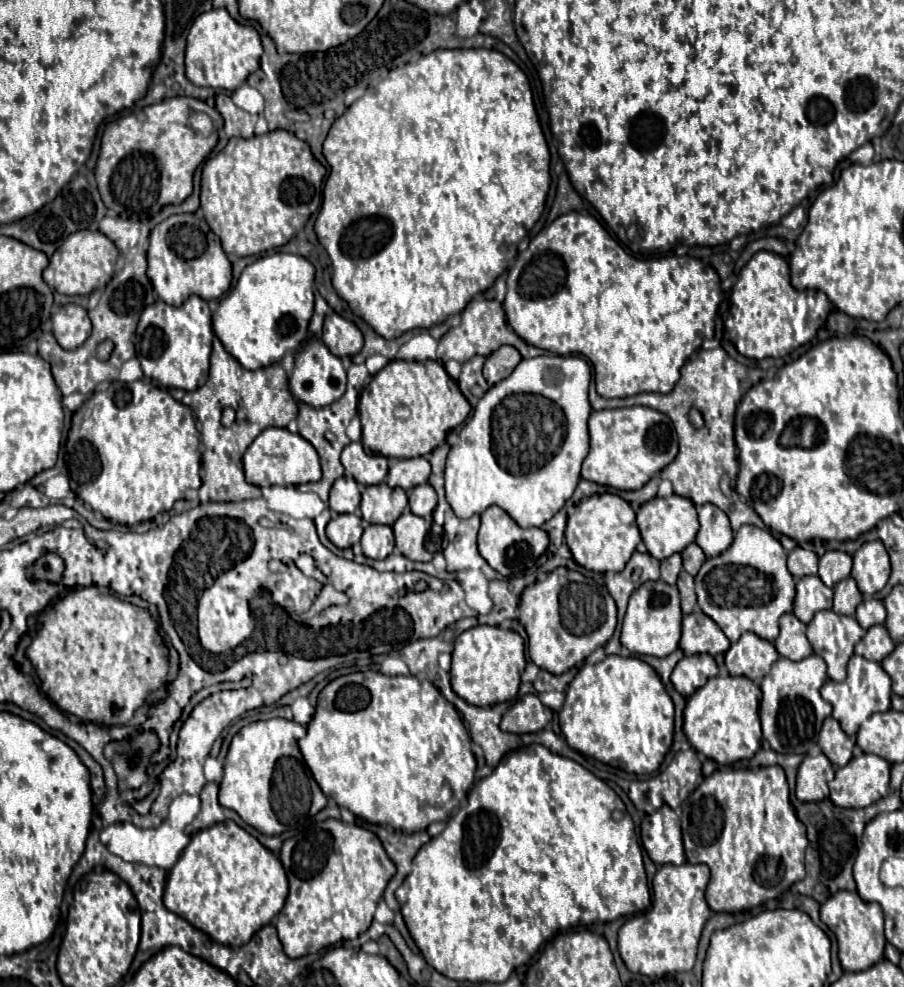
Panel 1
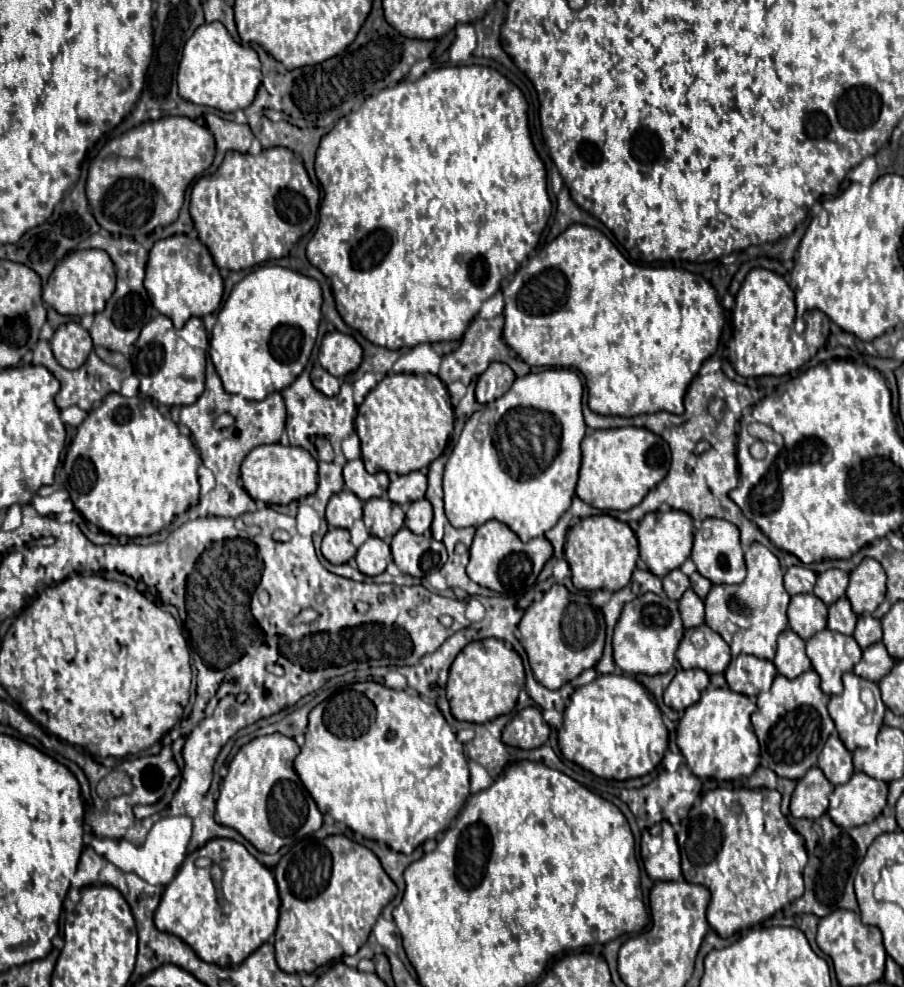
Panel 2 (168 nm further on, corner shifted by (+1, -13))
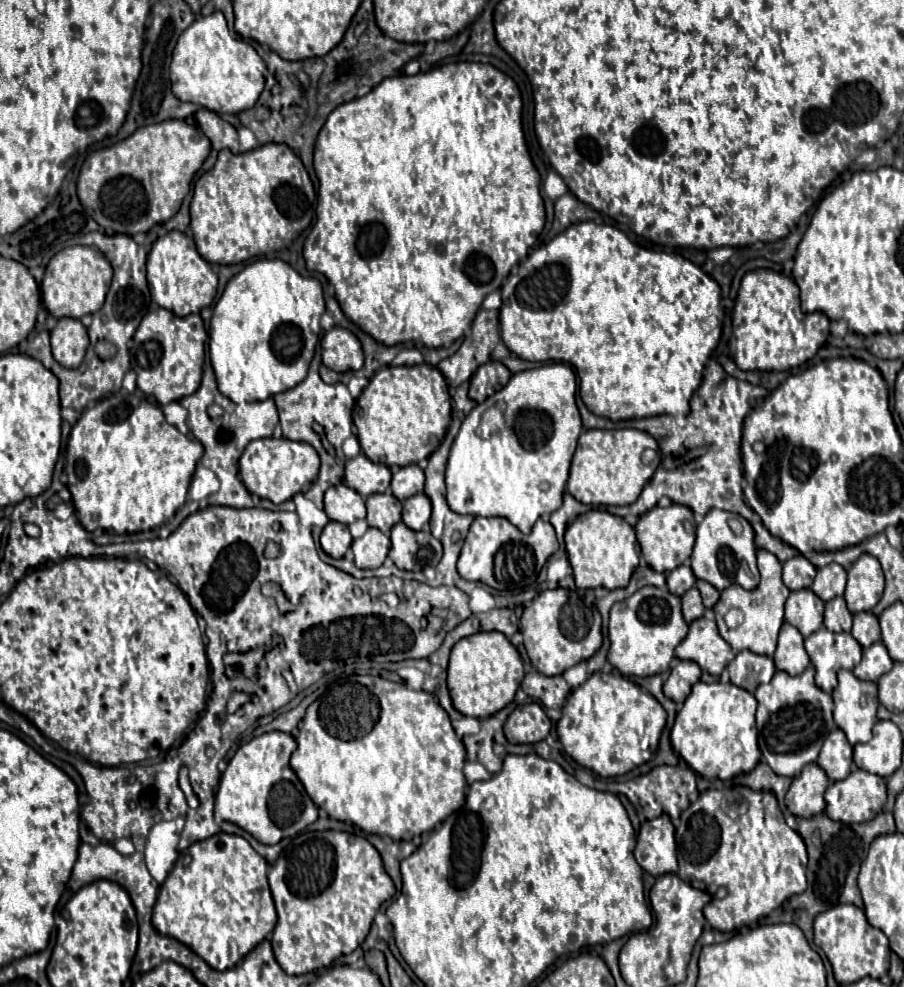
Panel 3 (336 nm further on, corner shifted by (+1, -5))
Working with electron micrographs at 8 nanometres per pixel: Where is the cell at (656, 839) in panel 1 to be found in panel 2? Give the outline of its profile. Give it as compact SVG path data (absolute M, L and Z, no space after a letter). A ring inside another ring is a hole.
M660 821L658 825L642 831L640 857L650 879L654 881L682 879L676 833L668 821Z

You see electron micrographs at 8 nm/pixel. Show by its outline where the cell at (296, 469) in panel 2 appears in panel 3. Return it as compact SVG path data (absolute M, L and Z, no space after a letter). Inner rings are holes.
M274 437L256 439L248 443L238 461L240 479L246 485L246 489L258 495L260 499L270 499L276 505L292 499L296 493L302 493L304 487L316 479L318 469L320 469L320 457L312 445L290 439L274 439Z

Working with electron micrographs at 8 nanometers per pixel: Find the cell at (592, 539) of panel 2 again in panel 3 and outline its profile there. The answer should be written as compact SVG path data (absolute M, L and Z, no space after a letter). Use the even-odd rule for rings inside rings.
M590 509L580 515L564 535L570 565L574 569L574 579L578 589L618 589L628 585L640 559L640 545L636 541L634 529L622 519L608 511Z

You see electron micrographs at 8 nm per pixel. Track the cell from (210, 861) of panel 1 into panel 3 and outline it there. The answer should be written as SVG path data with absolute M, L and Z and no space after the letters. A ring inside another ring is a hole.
M218 833L198 841L180 853L162 883L152 925L160 935L188 945L212 969L226 971L264 941L276 925L276 909L266 875L268 863L242 837Z

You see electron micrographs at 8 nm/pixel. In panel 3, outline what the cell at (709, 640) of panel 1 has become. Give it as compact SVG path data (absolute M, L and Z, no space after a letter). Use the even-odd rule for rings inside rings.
M704 615L690 623L690 633L676 647L678 659L690 659L700 665L702 671L718 677L724 667L734 659L732 647L720 637L712 615Z

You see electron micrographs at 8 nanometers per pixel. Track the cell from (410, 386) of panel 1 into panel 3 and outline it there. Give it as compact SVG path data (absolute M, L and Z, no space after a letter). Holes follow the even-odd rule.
M430 365L384 367L374 373L352 413L362 451L374 463L410 465L430 457L450 424L450 393L444 375Z

